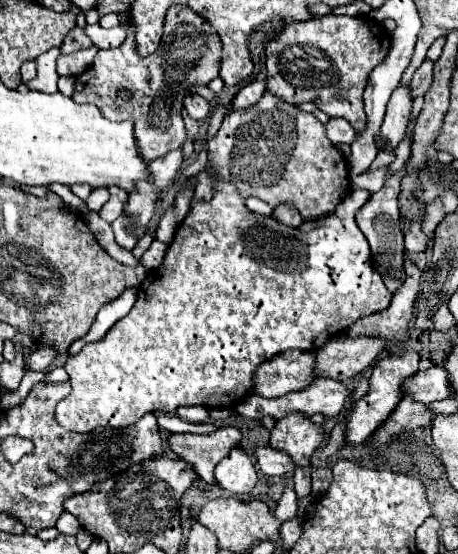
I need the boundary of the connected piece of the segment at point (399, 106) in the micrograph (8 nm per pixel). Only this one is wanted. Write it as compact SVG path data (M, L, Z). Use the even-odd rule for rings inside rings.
M398 87L394 89L388 107L386 107L386 117L380 127L380 137L382 137L382 151L394 153L398 143L404 139L406 125L410 121L410 111L412 111L412 99L410 99L410 87Z

